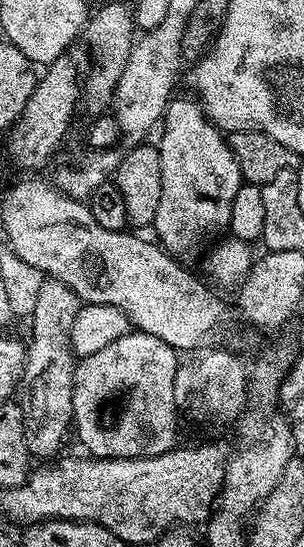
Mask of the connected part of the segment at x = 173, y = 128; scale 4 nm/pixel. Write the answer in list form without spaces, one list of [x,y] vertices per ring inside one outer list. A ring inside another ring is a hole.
[[[176,97],[169,102],[159,135],[162,197],[154,224],[155,238],[165,251],[181,257],[194,250],[196,243],[202,242],[207,235],[227,228],[234,193],[238,193],[242,185],[240,166],[228,146],[225,132],[208,120],[195,98]]]

